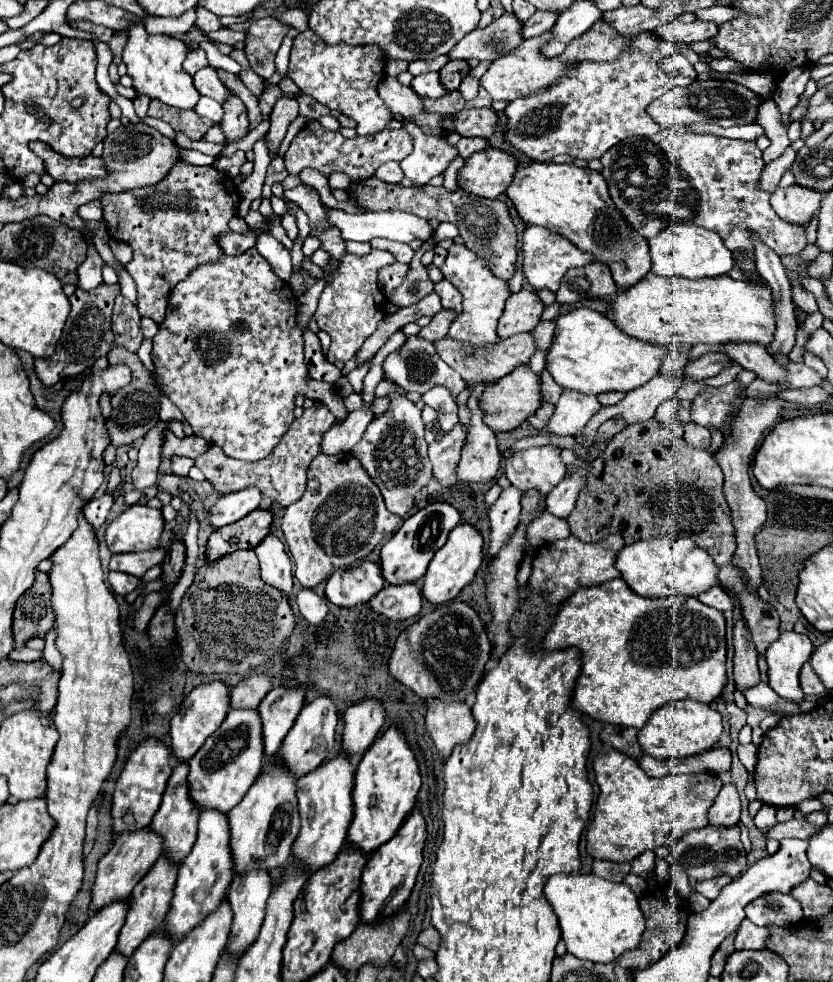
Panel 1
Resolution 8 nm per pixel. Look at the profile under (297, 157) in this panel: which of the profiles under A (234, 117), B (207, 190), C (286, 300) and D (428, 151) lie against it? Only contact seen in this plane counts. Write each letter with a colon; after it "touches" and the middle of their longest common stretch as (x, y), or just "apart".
A: apart
B: apart
C: apart
D: touches (412, 142)

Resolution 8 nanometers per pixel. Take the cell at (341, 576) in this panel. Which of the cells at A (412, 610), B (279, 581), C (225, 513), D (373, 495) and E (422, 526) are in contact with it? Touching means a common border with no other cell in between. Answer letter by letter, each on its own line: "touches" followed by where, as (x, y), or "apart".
A: touches (376, 593)
B: apart
C: apart
D: touches (343, 567)
E: touches (381, 572)

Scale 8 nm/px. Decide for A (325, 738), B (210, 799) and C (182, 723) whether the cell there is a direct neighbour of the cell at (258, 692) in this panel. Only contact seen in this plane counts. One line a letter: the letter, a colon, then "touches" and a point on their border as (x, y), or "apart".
A: apart
B: touches (244, 707)
C: touches (230, 698)

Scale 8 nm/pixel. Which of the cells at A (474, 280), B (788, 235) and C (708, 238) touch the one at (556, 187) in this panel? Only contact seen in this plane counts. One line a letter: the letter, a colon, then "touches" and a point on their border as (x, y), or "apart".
A: apart
B: touches (620, 210)
C: touches (650, 254)

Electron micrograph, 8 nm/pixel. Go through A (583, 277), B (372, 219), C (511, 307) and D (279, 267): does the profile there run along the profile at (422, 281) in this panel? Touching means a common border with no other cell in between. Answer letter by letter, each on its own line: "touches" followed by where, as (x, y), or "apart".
A: apart
B: touches (432, 232)
C: apart
D: apart

